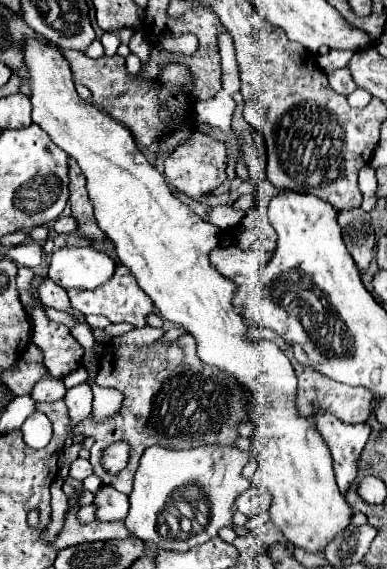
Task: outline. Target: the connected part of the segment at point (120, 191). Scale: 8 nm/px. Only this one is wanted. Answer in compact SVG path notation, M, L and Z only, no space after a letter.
M26 40L26 66L30 70L30 88L32 88L32 122L38 124L48 136L68 154L72 156L82 174L88 180L88 194L94 204L94 216L102 232L114 242L118 260L128 266L132 276L138 280L140 288L154 300L158 312L164 320L184 328L196 340L196 354L208 366L222 370L224 374L236 378L246 396L246 416L248 422L254 424L254 434L250 436L250 454L258 462L256 472L252 476L252 484L258 488L266 488L272 494L270 516L272 522L284 532L286 540L294 546L304 548L308 552L324 552L324 546L350 524L352 510L346 504L342 492L334 482L332 458L330 450L316 430L310 416L298 412L296 406L296 374L286 358L286 354L270 340L254 340L248 336L248 324L232 306L232 298L236 294L236 284L230 278L224 278L210 266L208 254L220 242L220 230L204 222L196 216L186 204L182 204L176 196L172 196L164 176L144 158L138 150L130 130L122 126L112 116L104 114L90 102L82 100L74 88L70 66L62 60L60 50L46 40Z

